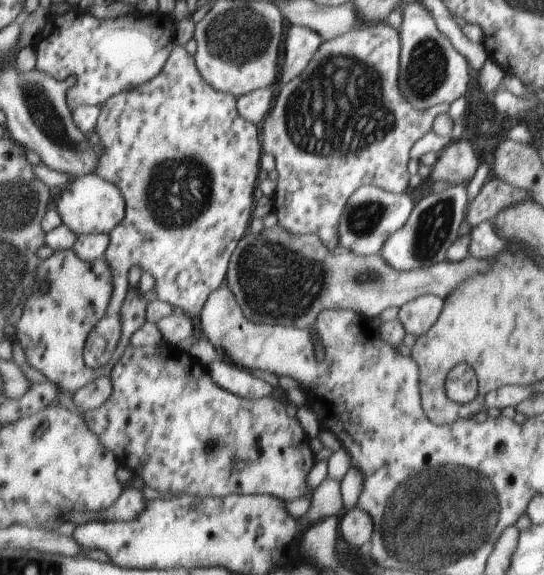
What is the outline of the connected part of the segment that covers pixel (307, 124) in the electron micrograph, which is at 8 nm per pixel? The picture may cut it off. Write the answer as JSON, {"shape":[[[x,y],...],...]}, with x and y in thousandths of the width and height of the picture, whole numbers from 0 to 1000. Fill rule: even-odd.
{"shape":[[[708,37],[691,45],[673,45],[656,49],[632,61],[623,61],[608,70],[599,70],[588,78],[588,85],[581,89],[581,96],[574,101],[566,123],[557,123],[559,130],[551,129],[548,136],[537,137],[537,144],[529,144],[515,165],[507,158],[507,169],[502,174],[502,184],[496,197],[485,205],[480,214],[483,221],[483,257],[485,266],[496,266],[506,273],[507,297],[511,301],[507,336],[500,344],[500,365],[509,374],[509,391],[520,395],[537,405],[537,409],[563,409],[581,407],[594,417],[594,423],[610,435],[621,428],[621,388],[625,388],[625,374],[629,363],[640,350],[640,343],[647,339],[660,325],[665,323],[695,323],[699,329],[713,336],[733,337],[746,334],[750,329],[750,280],[754,280],[754,259],[765,245],[779,238],[790,224],[798,207],[809,197],[824,197],[827,183],[803,183],[790,186],[783,193],[765,193],[754,186],[754,179],[743,172],[739,158],[732,155],[732,120],[735,117],[735,89],[739,77],[735,75],[733,54],[724,45],[710,40]]]}

